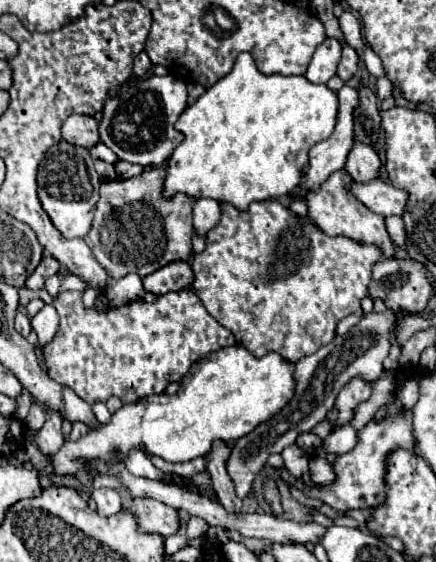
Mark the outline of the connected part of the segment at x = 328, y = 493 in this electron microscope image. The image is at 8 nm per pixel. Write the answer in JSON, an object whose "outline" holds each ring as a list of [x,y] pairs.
{"outline":[[[390,401],[386,405],[388,417],[384,421],[380,421],[380,423],[370,421],[362,431],[358,431],[356,447],[350,453],[336,457],[336,461],[332,465],[334,471],[336,471],[336,483],[310,489],[308,485],[302,485],[300,481],[296,481],[286,469],[280,469],[280,479],[290,483],[290,485],[294,485],[294,487],[298,487],[308,497],[316,497],[322,503],[328,503],[332,509],[338,509],[342,513],[348,511],[348,509],[372,509],[372,507],[380,505],[384,501],[384,473],[386,473],[386,457],[388,457],[388,453],[392,453],[398,447],[414,451],[412,413],[406,411],[402,415],[396,415],[398,407],[400,407],[398,401]]]}

